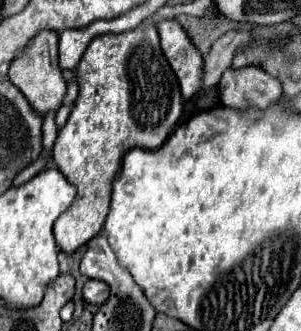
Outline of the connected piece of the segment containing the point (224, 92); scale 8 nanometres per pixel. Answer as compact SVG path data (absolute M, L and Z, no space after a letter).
M247 66L247 68L229 68L221 80L219 80L219 98L225 106L237 108L237 110L245 110L245 108L267 108L273 102L277 102L283 96L283 88L281 82L273 76L269 76L267 72L263 72L263 68L259 66Z

